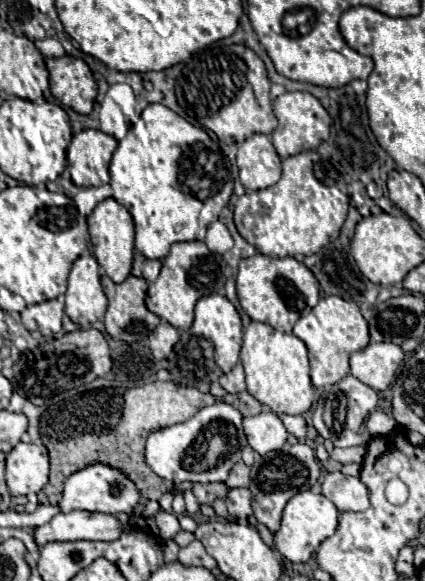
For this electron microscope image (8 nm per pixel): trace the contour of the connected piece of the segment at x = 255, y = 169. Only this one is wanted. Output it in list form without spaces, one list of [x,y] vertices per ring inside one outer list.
[[[252,134],[236,154],[240,182],[246,190],[262,190],[280,180],[280,156],[266,134]]]

